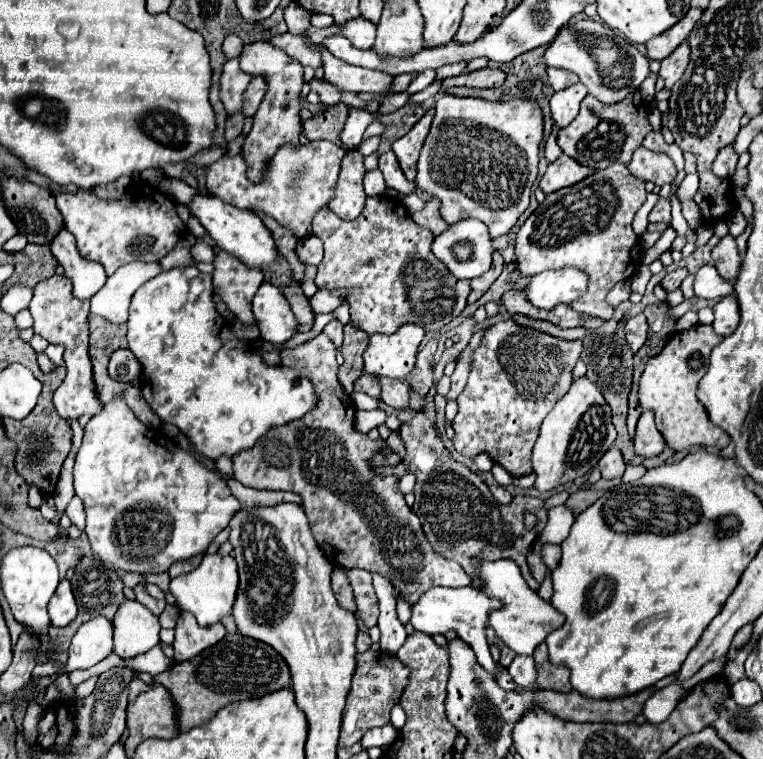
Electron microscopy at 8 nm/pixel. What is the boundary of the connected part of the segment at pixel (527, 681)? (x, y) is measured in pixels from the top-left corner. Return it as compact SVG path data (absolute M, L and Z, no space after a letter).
M516 654L512 664L508 666L508 672L510 676L514 678L514 682L526 690L538 690L536 688L536 670L534 670L534 660L532 656L522 656L522 654Z

